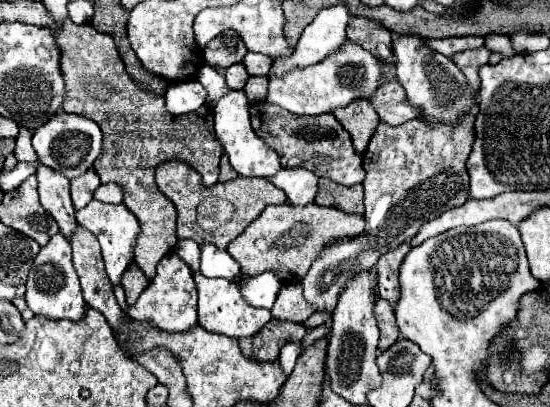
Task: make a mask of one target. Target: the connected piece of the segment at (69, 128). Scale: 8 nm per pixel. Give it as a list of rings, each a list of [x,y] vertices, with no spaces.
[[[59,112],[33,132],[33,148],[37,150],[37,156],[45,166],[65,174],[71,180],[93,166],[95,158],[101,152],[101,138],[103,134],[93,120],[79,114]]]

